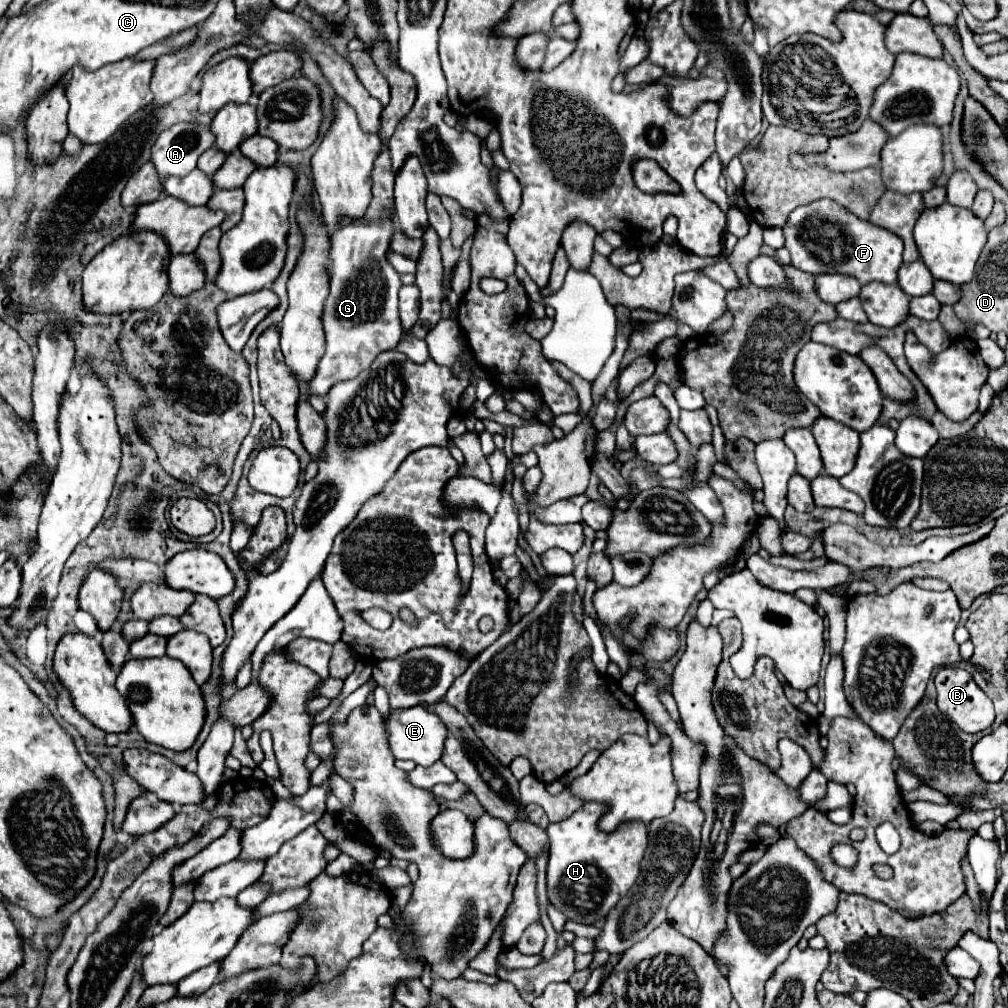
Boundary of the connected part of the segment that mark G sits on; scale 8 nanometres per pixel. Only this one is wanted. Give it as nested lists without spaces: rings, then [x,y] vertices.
[[[385,217],[375,223],[343,225],[331,233],[331,293],[323,311],[327,347],[311,379],[309,395],[327,395],[335,383],[353,379],[359,371],[367,369],[379,353],[395,349],[401,341],[403,327],[397,309],[401,281],[399,273],[385,259],[393,231],[393,219]]]

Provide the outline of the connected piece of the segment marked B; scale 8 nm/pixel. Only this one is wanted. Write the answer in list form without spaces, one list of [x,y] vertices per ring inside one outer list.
[[[943,667],[935,677],[937,687],[937,707],[943,715],[947,715],[961,731],[965,733],[977,733],[991,727],[995,713],[991,699],[979,689],[979,685],[973,681],[973,675],[965,669],[957,667]]]

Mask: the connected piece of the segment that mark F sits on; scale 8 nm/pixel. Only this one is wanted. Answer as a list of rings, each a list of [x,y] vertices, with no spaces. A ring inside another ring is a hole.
[[[817,199],[815,203],[793,209],[787,223],[783,225],[783,235],[785,249],[789,249],[791,253],[791,265],[811,275],[851,275],[861,285],[867,285],[871,281],[895,283],[897,269],[903,263],[903,241],[897,235],[855,217],[833,199]]]

